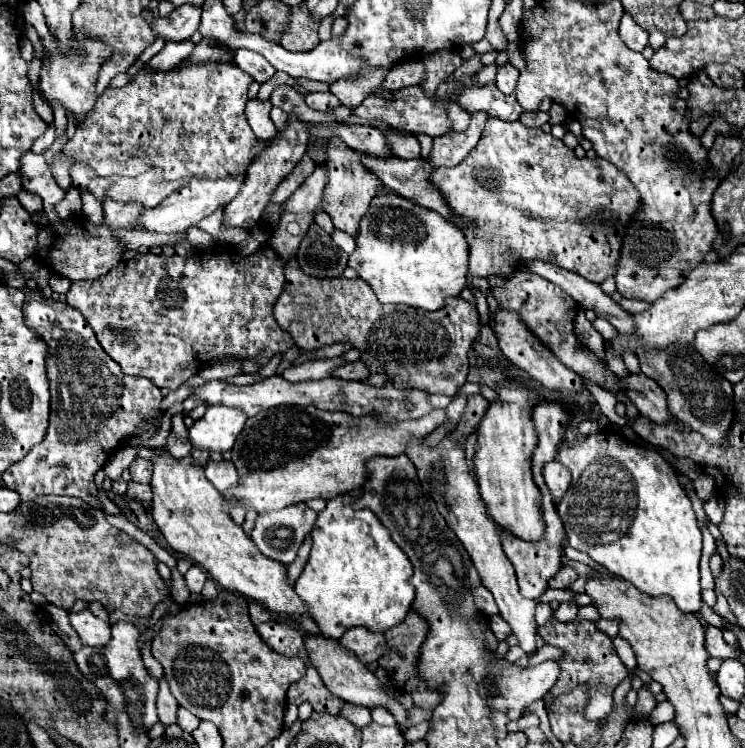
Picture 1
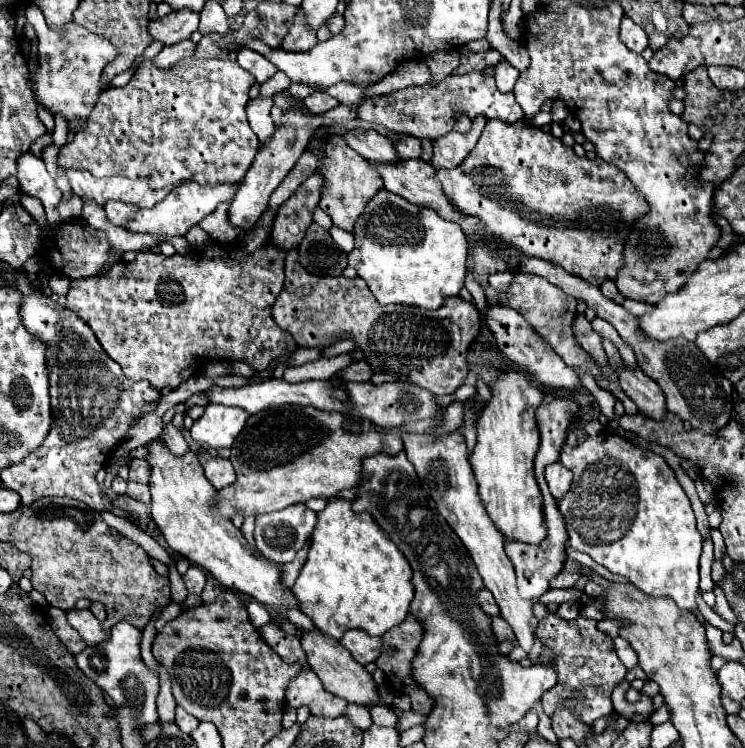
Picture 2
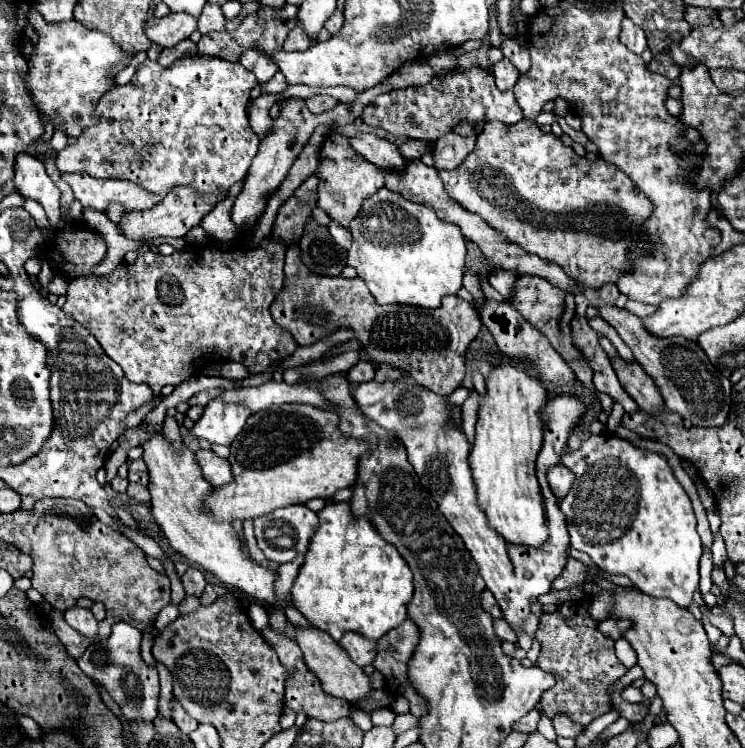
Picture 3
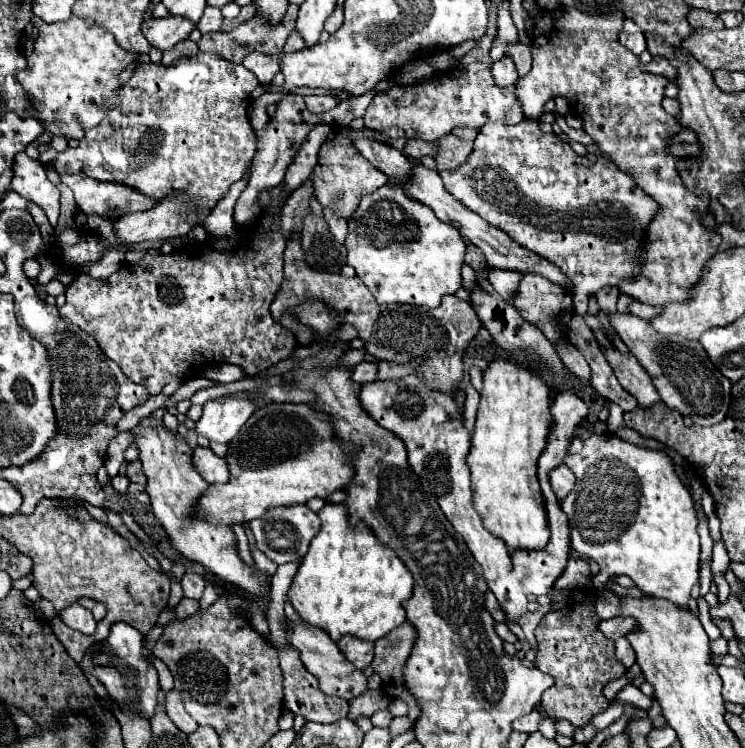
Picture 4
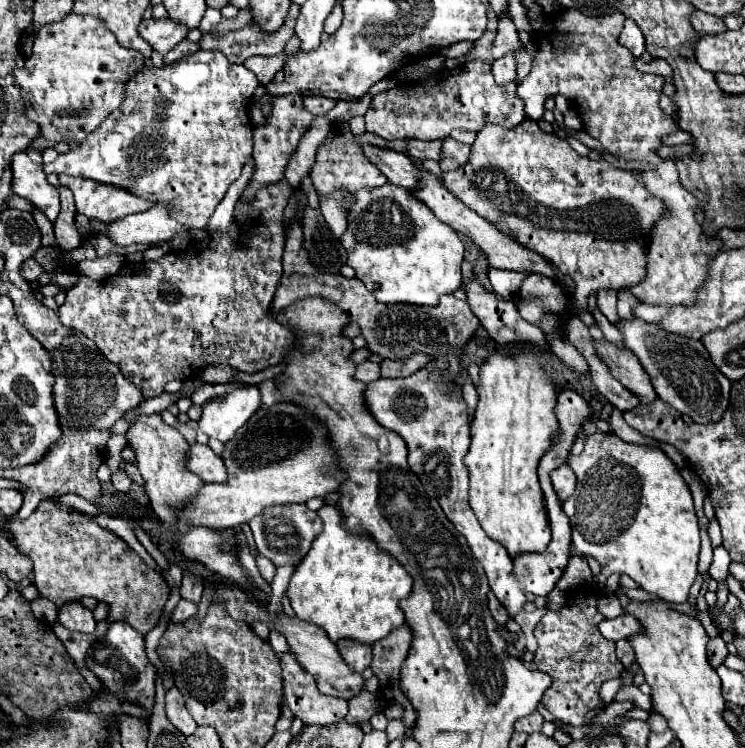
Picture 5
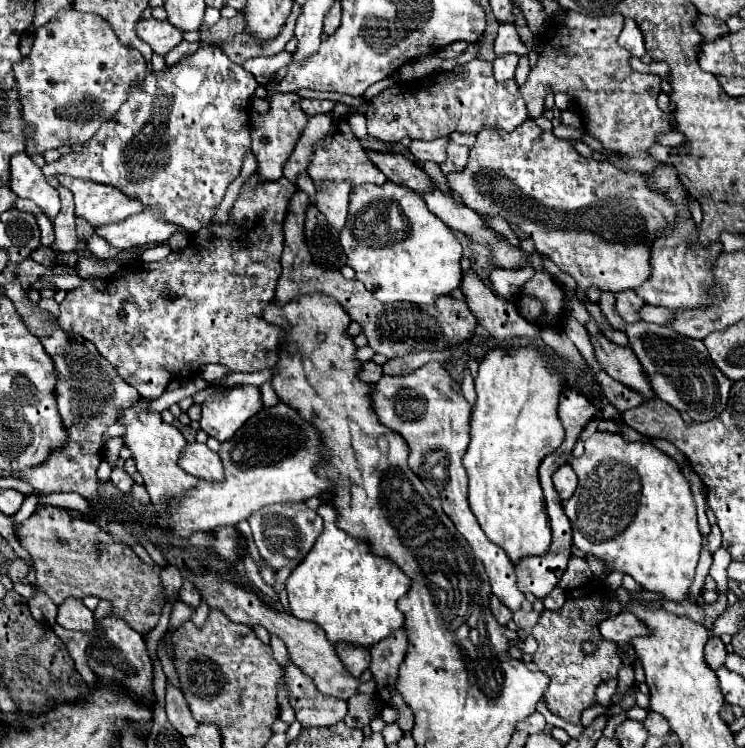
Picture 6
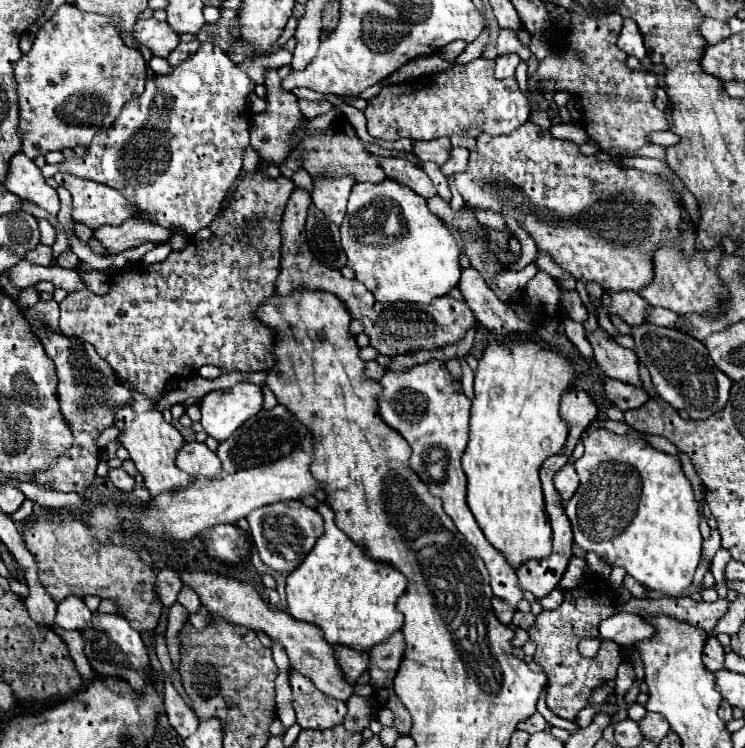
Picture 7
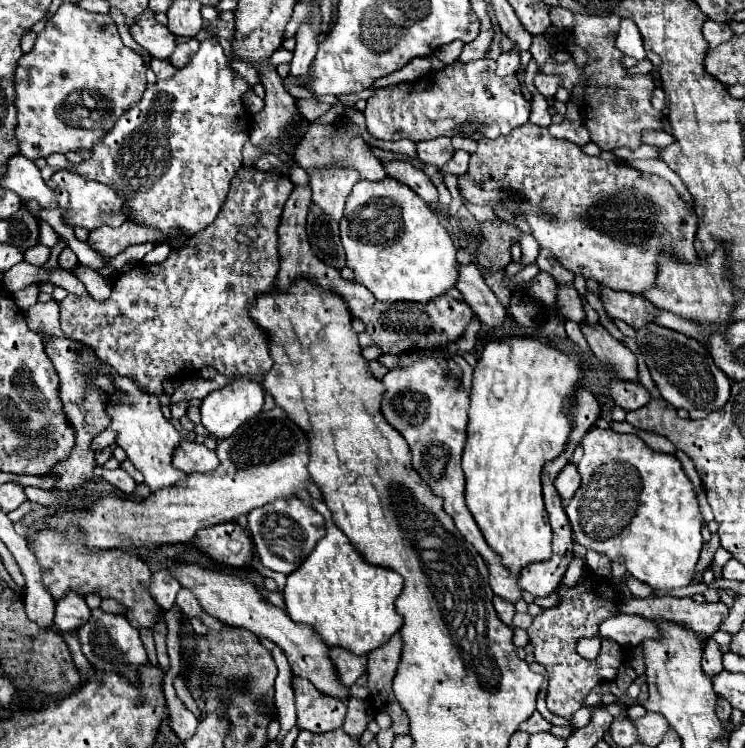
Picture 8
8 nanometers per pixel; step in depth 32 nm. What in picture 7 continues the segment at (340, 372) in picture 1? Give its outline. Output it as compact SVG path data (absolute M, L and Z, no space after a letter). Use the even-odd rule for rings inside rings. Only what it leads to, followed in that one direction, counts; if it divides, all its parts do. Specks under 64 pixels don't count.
M366 362L366 370L364 370L364 374L366 374L366 378L368 380L374 380L374 382L378 382L382 376L384 376L384 366L380 366L378 362Z

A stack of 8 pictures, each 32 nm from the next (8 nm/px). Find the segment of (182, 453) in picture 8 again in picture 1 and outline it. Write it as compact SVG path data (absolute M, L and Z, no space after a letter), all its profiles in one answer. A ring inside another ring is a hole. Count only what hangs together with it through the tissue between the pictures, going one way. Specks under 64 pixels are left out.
M208 460L208 464L204 466L204 472L206 472L206 478L214 484L218 492L226 492L228 488L234 488L238 484L238 472L232 462Z

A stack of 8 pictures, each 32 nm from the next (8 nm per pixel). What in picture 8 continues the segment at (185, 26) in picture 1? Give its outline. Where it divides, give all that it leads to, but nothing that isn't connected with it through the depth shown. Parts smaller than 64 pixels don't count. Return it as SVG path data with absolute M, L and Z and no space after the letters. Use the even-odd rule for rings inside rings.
M140 18L130 28L132 38L154 58L168 58L176 48L176 36L168 32L168 26L158 24L154 18Z

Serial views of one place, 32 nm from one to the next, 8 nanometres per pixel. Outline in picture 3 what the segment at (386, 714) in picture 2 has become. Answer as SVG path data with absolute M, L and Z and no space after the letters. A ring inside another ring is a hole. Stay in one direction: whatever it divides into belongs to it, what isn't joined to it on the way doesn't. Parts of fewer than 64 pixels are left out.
M378 708L371 713L371 721L374 726L392 726L396 714L388 708Z

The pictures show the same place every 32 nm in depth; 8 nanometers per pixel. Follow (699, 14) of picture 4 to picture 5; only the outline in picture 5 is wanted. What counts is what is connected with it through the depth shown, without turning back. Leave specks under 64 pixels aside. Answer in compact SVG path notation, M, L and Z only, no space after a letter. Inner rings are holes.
M694 10L692 12L692 18L690 18L690 24L696 32L702 32L702 34L716 34L716 32L722 32L726 30L726 26L722 24L716 24L716 16L708 16L706 12L700 12L700 10Z

